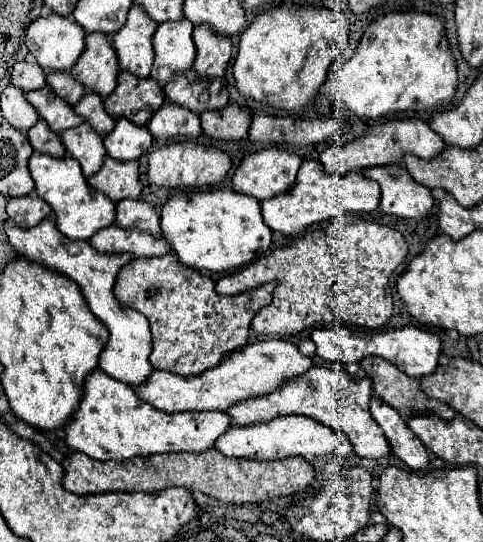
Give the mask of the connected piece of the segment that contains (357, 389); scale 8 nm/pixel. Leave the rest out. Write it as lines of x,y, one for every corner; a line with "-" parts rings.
313,367
307,373
293,379
291,383
285,383
271,395
263,395
229,407
229,417
233,425
249,427
249,425
271,421
281,415
305,415
327,427
341,431
351,441
359,457
379,459
379,457
387,457
391,453
391,447
389,441
385,439
385,433
379,429
377,421
371,417
369,411
371,395
373,395
373,385
369,383
369,379
356,381
344,370

